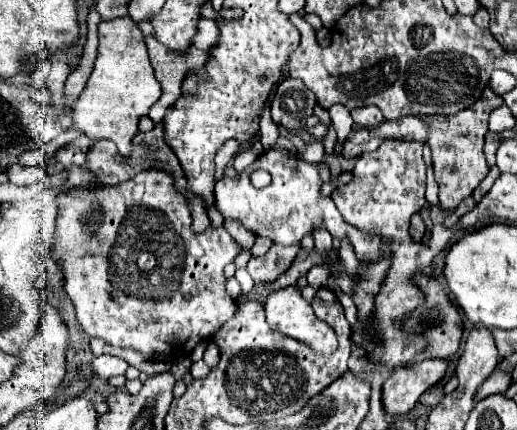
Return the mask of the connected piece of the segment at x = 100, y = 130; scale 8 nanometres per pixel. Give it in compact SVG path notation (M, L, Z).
M130 17L102 21L98 25L98 37L100 37L100 43L98 43L94 71L88 77L88 83L82 95L78 97L78 103L74 105L70 129L68 132L57 135L49 143L43 144L39 148L41 152L34 149L22 153L18 159L20 165L31 167L41 165L37 162L37 154L40 155L44 151L46 162L61 146L80 135L86 135L92 141L110 139L116 143L122 157L130 157L132 139L138 133L138 119L148 115L148 109L160 99L162 89L154 77L154 69L148 59L144 35Z

